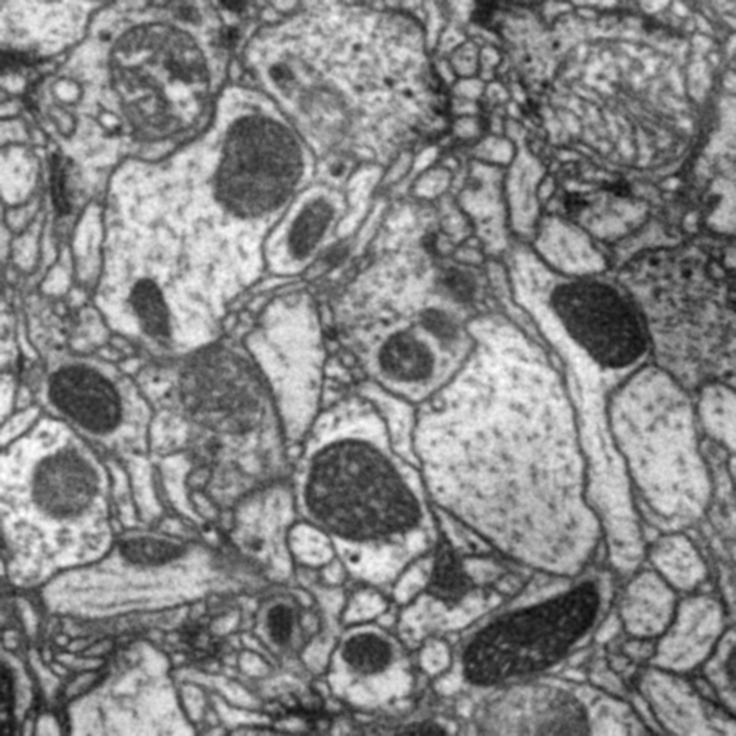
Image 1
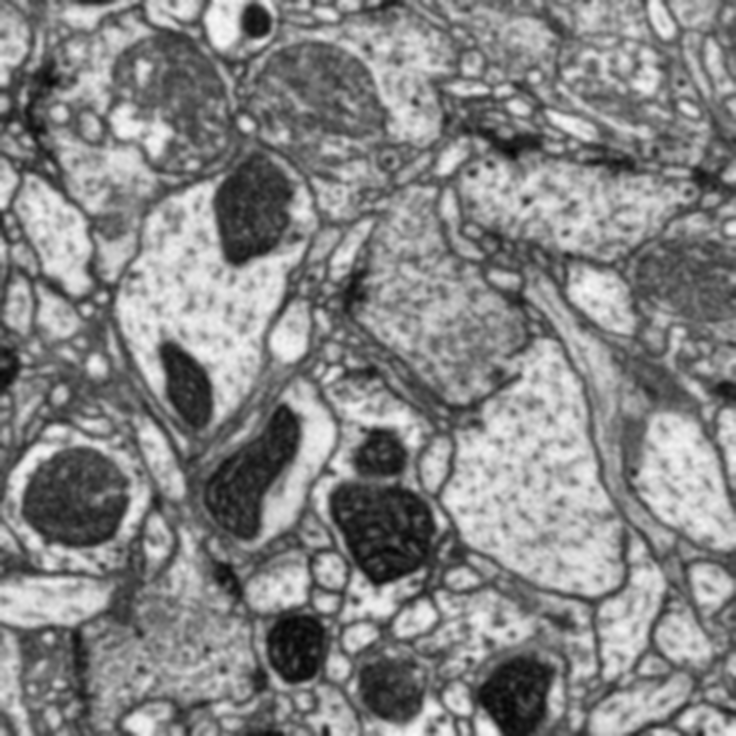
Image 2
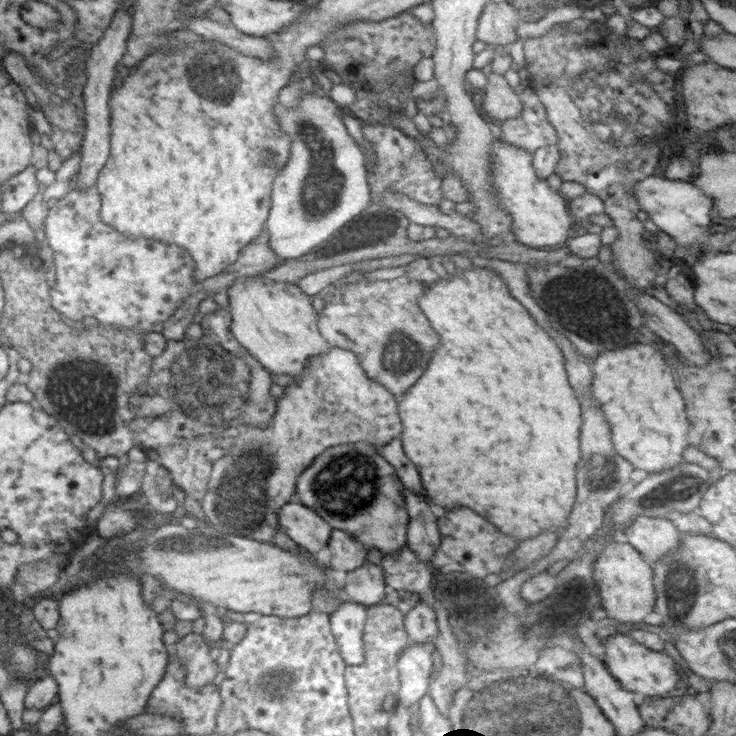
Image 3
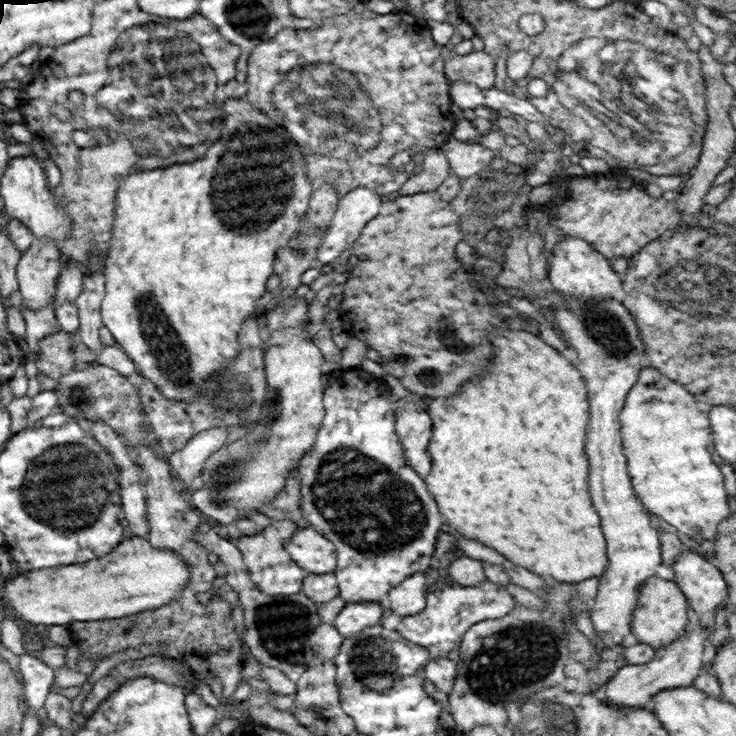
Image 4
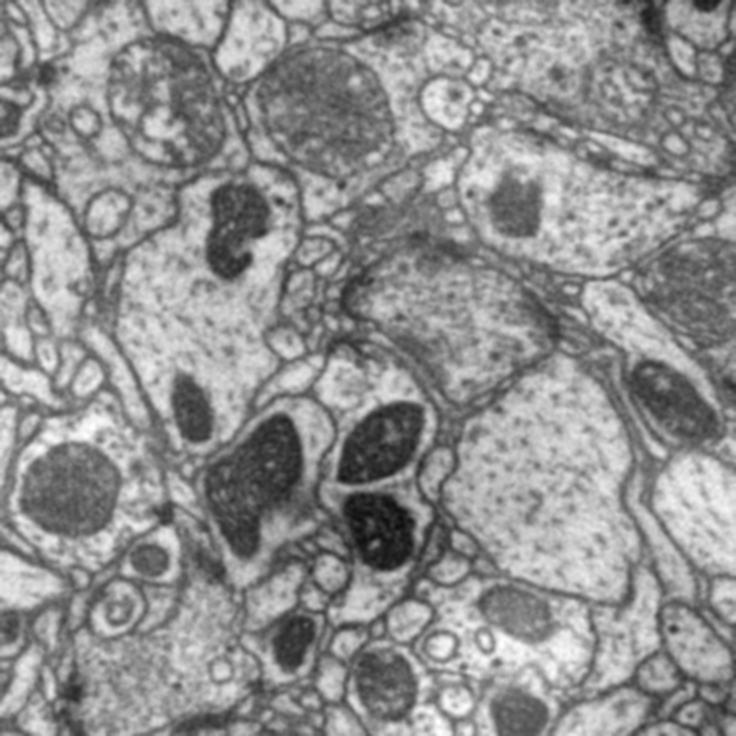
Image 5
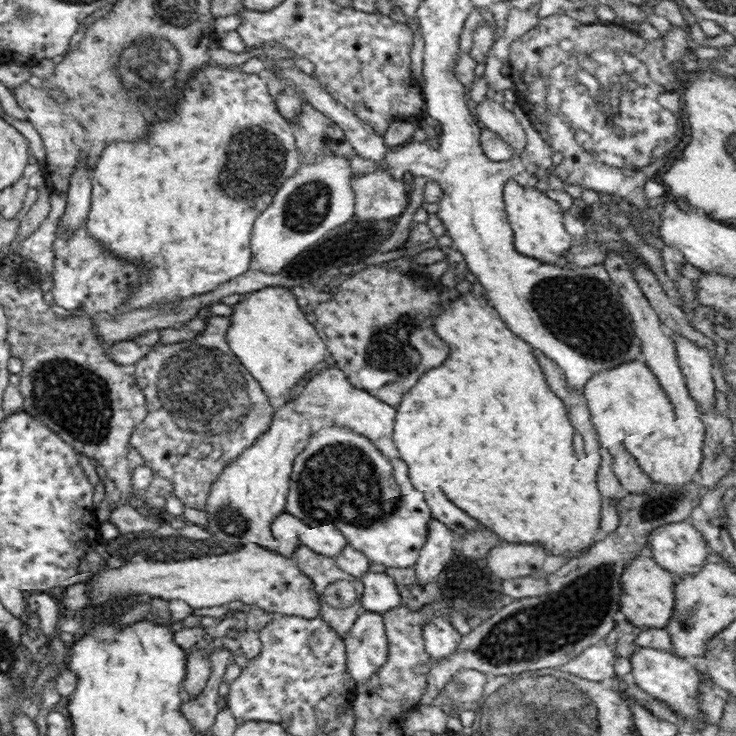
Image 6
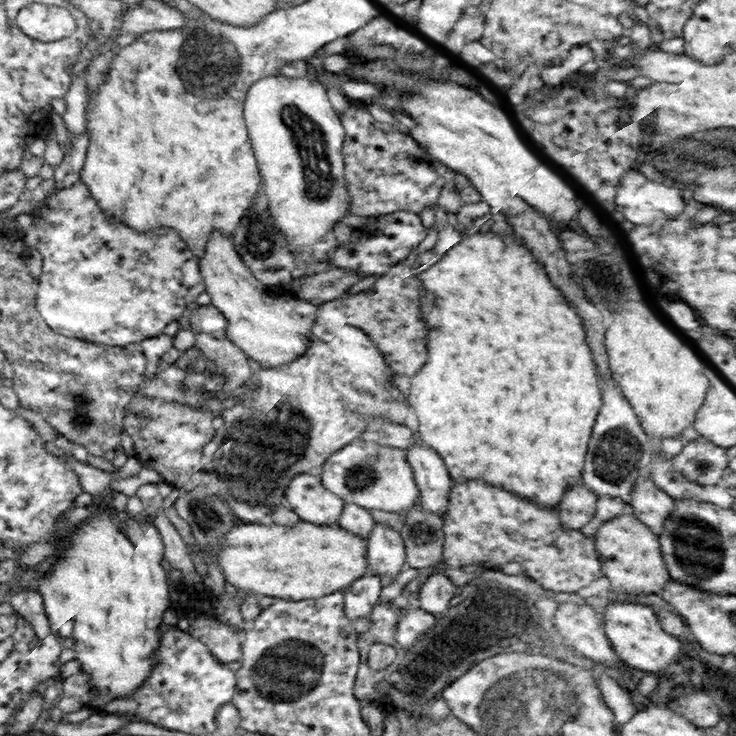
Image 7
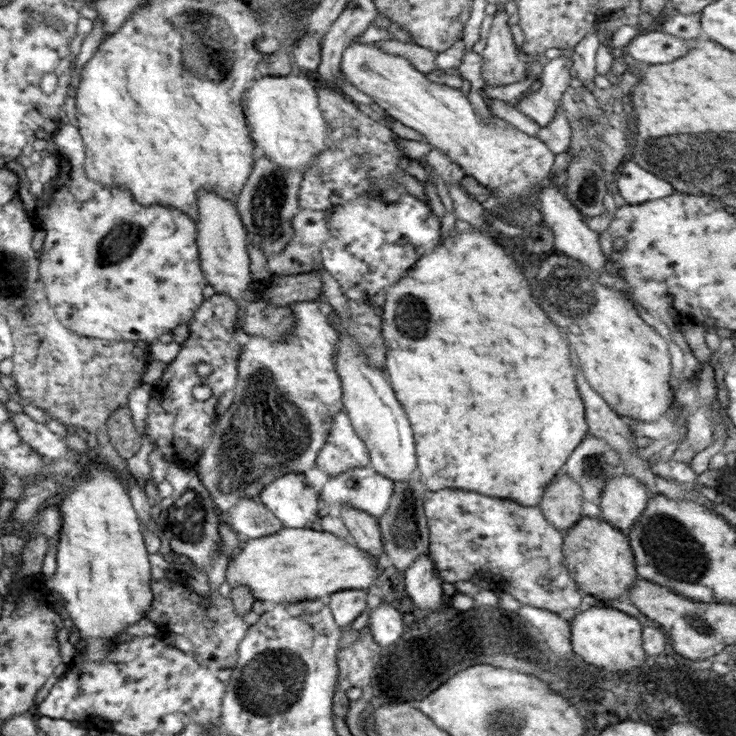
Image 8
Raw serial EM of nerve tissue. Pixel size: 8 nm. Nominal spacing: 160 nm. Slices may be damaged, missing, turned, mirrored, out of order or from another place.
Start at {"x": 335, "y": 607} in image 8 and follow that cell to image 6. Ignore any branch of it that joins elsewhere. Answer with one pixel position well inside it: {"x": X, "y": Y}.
{"x": 367, "y": 645}

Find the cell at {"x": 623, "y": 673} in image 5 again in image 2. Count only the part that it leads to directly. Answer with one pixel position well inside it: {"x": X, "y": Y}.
{"x": 623, "y": 621}

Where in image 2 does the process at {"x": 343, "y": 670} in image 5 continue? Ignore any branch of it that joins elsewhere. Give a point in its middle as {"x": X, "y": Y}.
{"x": 338, "y": 666}

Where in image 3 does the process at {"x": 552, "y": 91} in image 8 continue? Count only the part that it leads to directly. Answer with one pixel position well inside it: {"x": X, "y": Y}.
{"x": 531, "y": 130}

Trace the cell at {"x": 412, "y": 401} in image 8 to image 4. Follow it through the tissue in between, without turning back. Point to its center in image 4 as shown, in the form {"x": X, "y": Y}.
{"x": 509, "y": 468}

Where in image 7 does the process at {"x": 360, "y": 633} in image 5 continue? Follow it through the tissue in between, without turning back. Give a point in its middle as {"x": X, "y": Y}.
{"x": 386, "y": 553}

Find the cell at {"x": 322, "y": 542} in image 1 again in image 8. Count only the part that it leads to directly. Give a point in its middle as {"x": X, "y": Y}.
{"x": 292, "y": 498}

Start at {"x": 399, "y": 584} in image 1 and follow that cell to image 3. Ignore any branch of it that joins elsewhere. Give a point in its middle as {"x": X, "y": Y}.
{"x": 424, "y": 538}

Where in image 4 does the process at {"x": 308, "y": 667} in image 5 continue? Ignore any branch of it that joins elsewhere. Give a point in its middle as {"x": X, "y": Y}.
{"x": 278, "y": 627}

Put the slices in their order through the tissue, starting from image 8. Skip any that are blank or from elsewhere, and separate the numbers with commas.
8, 7, 3, 6, 1, 4, 2, 5

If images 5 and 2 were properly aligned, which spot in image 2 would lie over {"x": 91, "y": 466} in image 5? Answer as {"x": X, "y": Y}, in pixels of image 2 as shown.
{"x": 98, "y": 474}

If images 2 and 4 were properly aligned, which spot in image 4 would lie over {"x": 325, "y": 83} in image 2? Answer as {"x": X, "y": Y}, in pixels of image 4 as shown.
{"x": 332, "y": 91}

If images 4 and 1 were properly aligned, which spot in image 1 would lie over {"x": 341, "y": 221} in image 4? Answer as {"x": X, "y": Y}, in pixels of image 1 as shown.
{"x": 341, "y": 221}

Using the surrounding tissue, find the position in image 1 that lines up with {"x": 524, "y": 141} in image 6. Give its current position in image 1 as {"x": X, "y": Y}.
{"x": 535, "y": 139}

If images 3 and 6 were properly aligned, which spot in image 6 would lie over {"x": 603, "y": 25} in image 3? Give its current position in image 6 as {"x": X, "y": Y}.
{"x": 592, "y": 27}

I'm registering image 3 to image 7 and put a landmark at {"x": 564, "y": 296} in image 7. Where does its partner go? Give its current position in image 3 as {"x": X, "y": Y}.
{"x": 542, "y": 316}

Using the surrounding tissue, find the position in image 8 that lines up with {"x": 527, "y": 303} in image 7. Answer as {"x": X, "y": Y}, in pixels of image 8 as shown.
{"x": 507, "y": 321}

